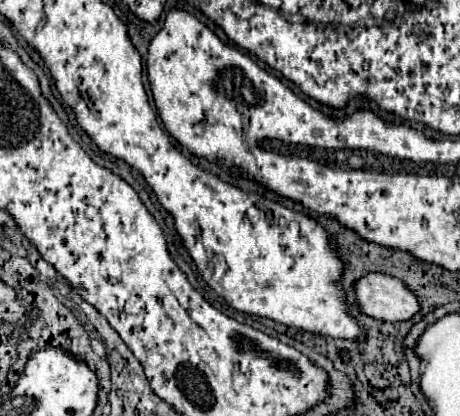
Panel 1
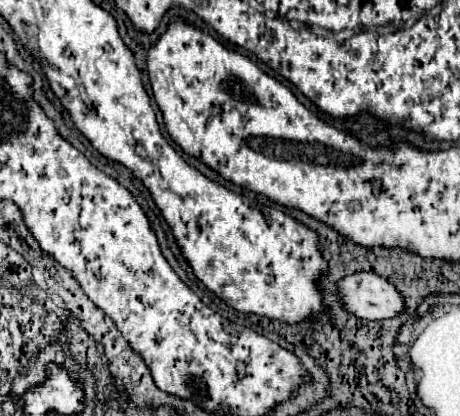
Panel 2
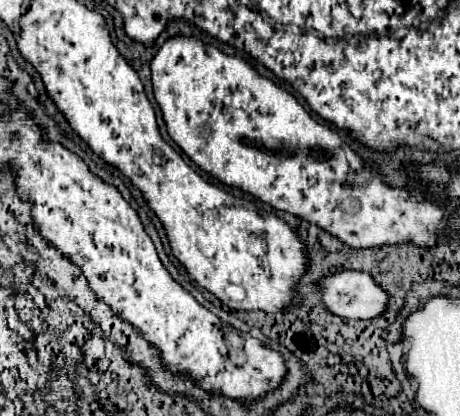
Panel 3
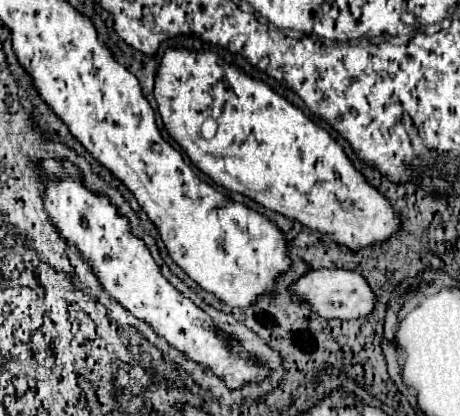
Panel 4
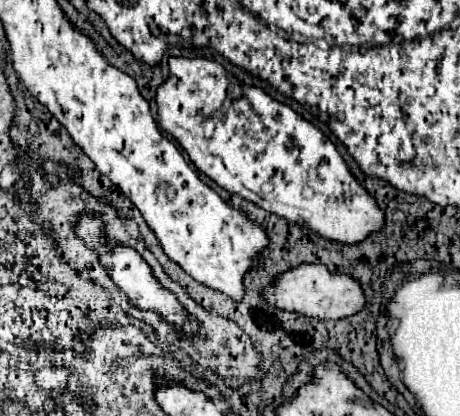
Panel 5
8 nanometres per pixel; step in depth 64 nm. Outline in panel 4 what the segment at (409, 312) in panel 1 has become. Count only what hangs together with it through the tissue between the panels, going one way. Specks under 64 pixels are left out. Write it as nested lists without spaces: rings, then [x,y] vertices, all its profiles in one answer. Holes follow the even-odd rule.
[[[308,270],[302,274],[296,282],[290,284],[290,292],[294,298],[310,304],[312,312],[322,316],[322,318],[340,318],[340,320],[350,320],[350,318],[360,318],[368,316],[374,310],[374,294],[364,280],[362,274],[350,272],[350,270]]]

